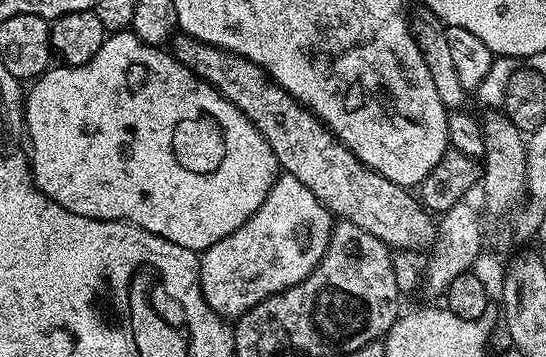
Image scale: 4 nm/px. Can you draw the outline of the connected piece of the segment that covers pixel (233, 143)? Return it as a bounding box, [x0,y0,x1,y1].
[23,29,281,252]

